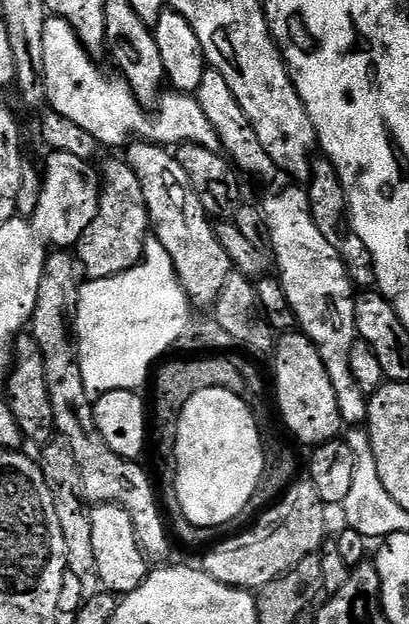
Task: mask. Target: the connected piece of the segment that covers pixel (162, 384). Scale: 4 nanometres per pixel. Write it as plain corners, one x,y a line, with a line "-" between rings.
223,352
216,353
214,356
175,356
175,357
179,357
179,358
173,359
172,362
164,361
162,365
160,365
158,369
154,371
154,374
153,374
153,386
155,382
155,406
153,402
153,442
154,442
154,445
155,445
155,442
157,445
159,445
159,454
161,457
167,458
167,460
174,459
175,441
177,440
177,424
181,420
181,412
185,408
185,404
189,404
189,400
193,400
193,396
197,396
197,392
201,392
205,388
221,388
222,390
228,390
229,392
233,392
239,397
239,399
247,403
248,408
251,410
251,413
255,415
260,427
267,428
267,425
270,424
271,414
273,418
273,406
272,406
272,403
269,401
269,386
268,386
268,383
267,383
267,386
265,383
263,383
263,378
261,375
259,375
259,370
257,367
254,366
253,363
246,362
246,360
243,358
231,358
235,356
228,356
226,353
223,353

